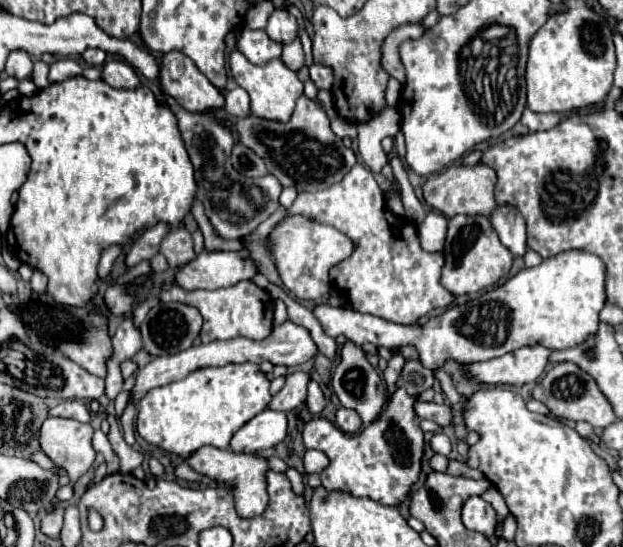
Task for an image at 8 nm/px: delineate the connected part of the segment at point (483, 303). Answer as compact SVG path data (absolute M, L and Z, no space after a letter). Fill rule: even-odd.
M566 250L542 260L534 268L522 268L502 286L472 302L450 306L424 326L402 326L372 314L360 314L352 308L332 308L328 304L316 306L314 314L328 336L336 338L344 334L356 346L366 342L384 348L412 346L418 350L418 360L434 372L448 360L482 362L524 346L540 344L548 350L572 348L572 344L580 344L584 336L596 332L598 314L604 304L604 262L584 250Z

